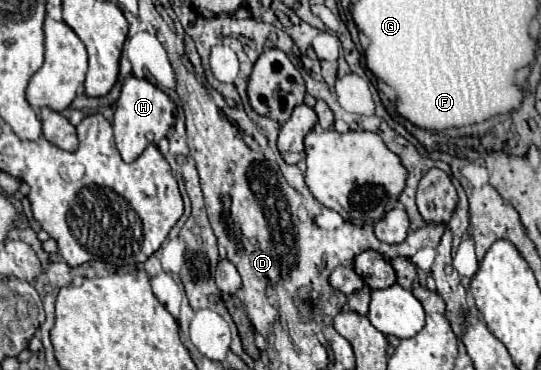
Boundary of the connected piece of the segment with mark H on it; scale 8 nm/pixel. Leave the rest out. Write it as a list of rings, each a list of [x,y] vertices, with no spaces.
[[[133,75],[125,79],[121,97],[115,105],[115,119],[113,119],[115,145],[125,163],[135,161],[145,151],[147,145],[155,145],[161,139],[165,139],[167,131],[173,125],[173,111],[175,103],[169,99],[169,95],[151,85],[147,79],[137,79]]]

